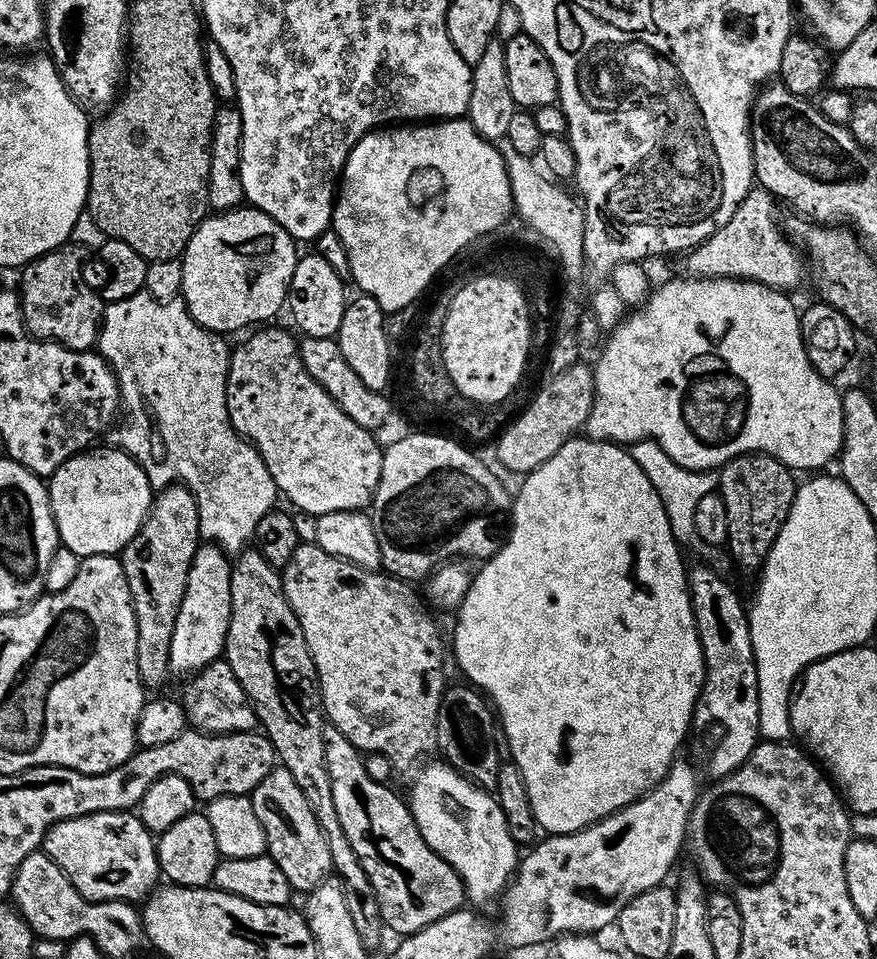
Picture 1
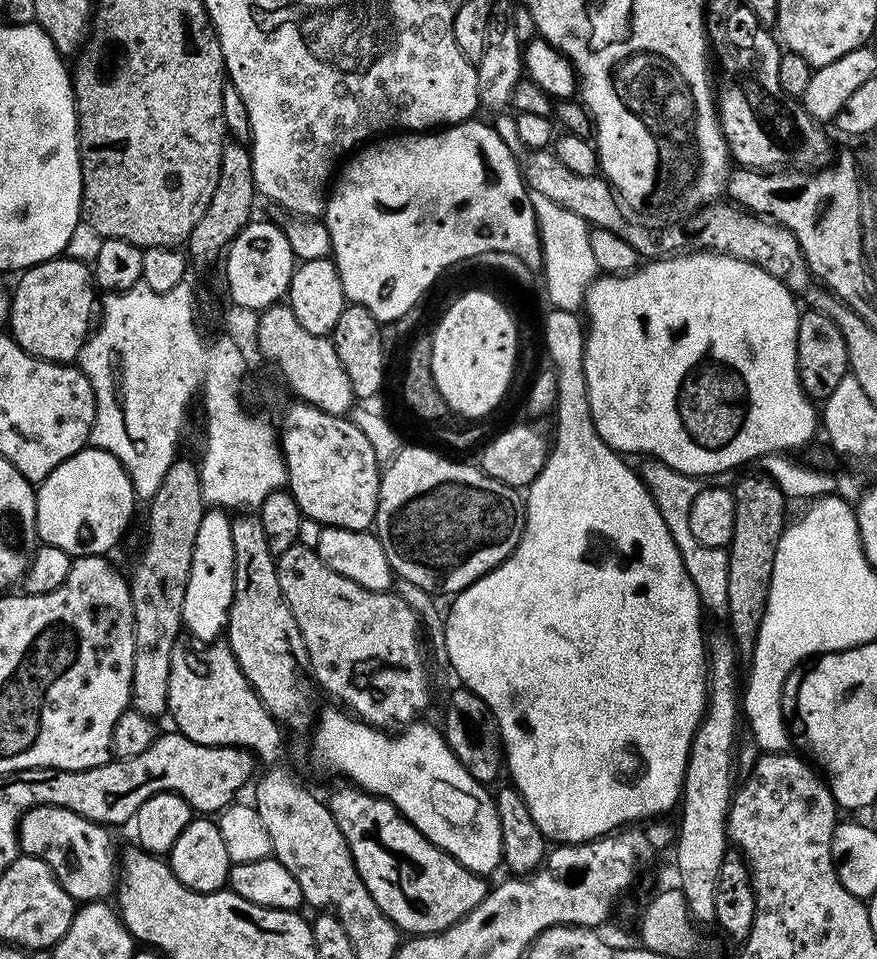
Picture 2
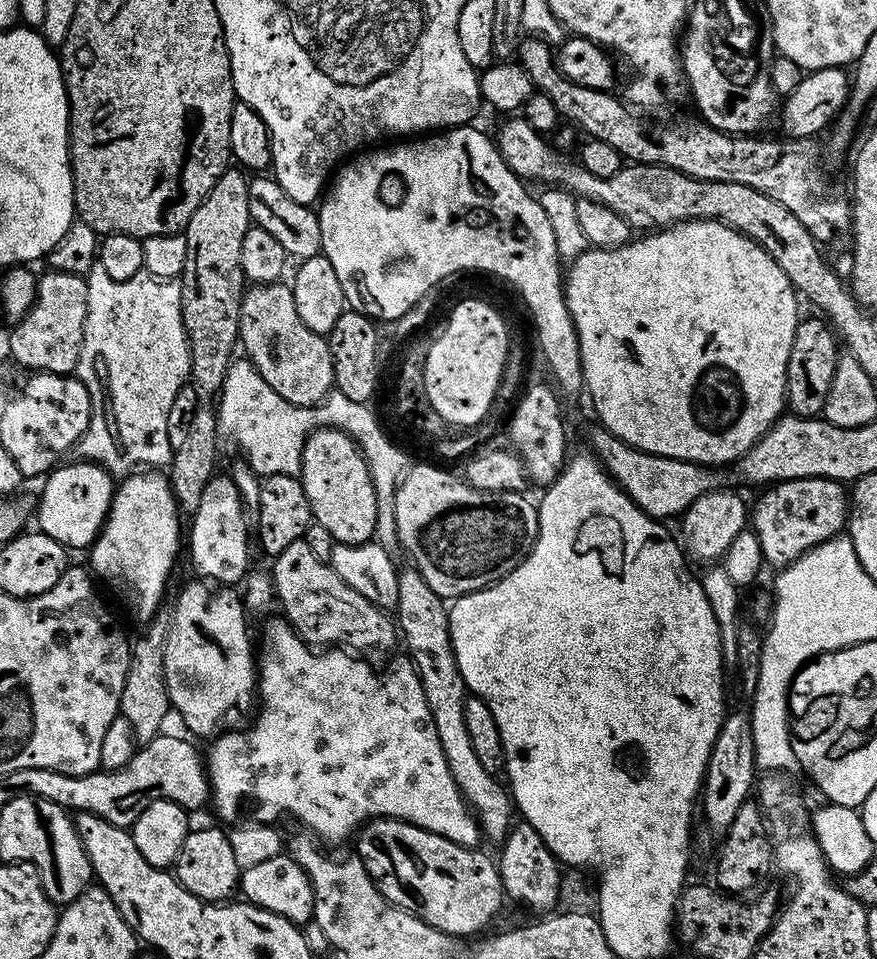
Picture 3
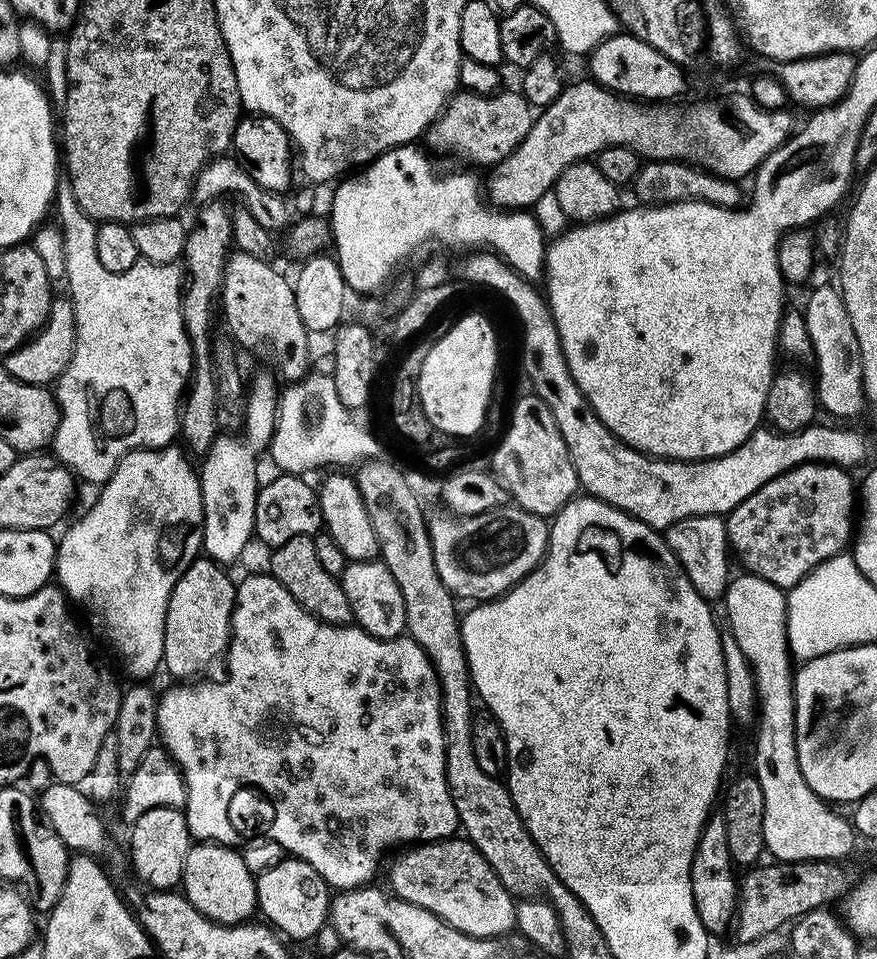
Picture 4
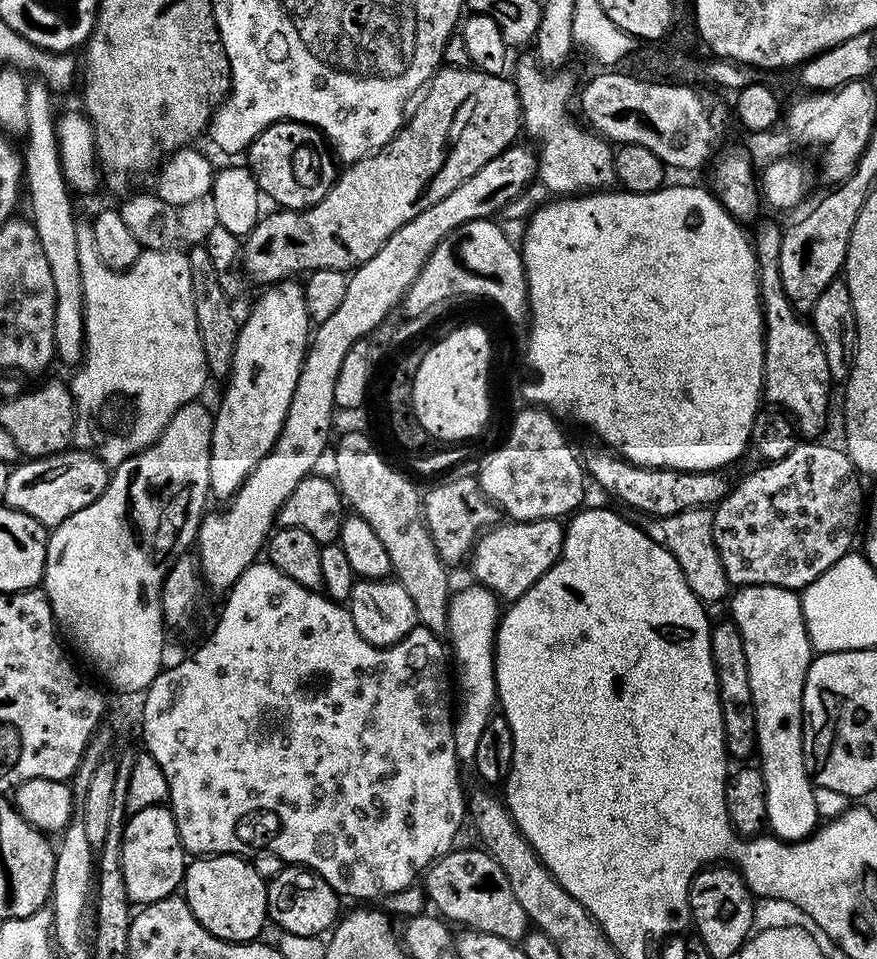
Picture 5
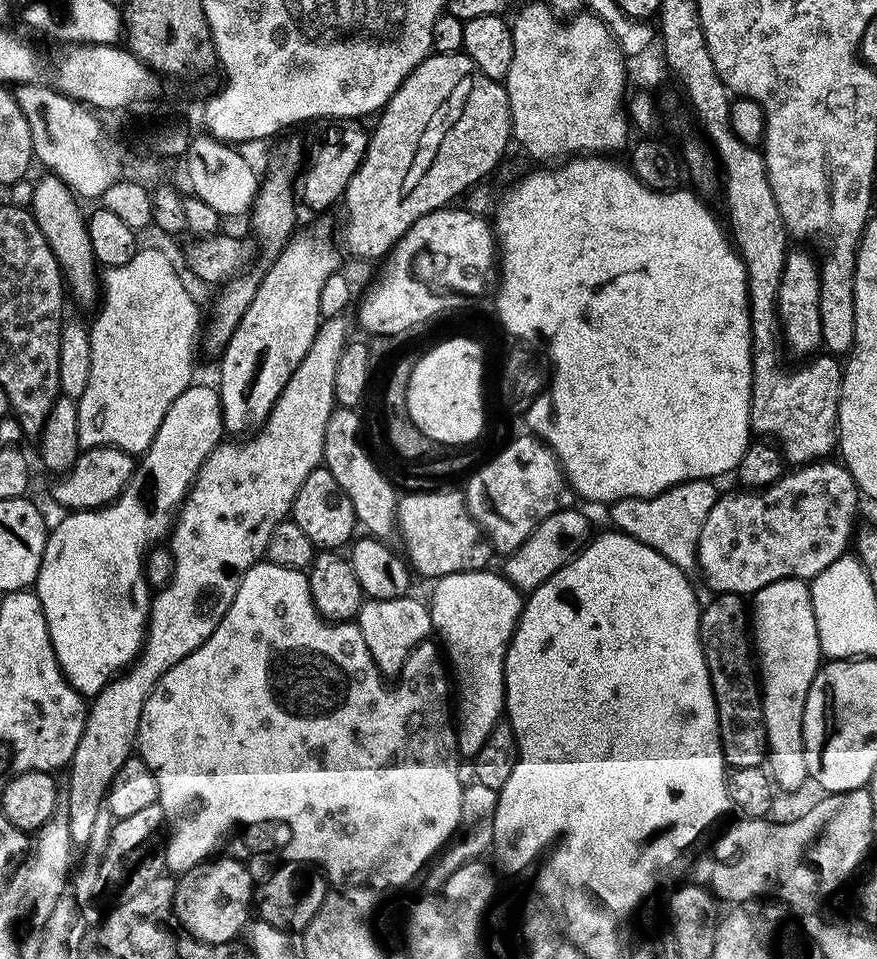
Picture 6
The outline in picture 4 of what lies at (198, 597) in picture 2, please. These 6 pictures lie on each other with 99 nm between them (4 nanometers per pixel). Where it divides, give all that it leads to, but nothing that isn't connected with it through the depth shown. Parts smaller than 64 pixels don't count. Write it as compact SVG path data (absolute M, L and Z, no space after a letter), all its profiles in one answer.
M271 371L260 372L250 380L250 387L246 392L245 422L239 434L220 434L210 446L210 450L199 465L198 475L200 489L202 490L202 510L204 511L204 543L202 552L209 560L216 561L221 566L229 566L248 548L248 543L253 543L256 523L254 522L254 510L256 509L256 459L269 447L272 435L275 432L276 411L278 399L278 380Z

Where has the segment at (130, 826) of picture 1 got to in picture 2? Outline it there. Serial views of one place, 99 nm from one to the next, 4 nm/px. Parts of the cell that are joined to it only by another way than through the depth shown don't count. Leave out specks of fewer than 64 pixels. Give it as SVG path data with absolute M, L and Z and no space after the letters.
M39 804L20 818L20 850L25 856L42 858L46 866L52 868L54 878L77 902L100 902L113 895L118 884L118 856L112 853L112 836L107 827L74 814L69 808L55 808L49 804Z

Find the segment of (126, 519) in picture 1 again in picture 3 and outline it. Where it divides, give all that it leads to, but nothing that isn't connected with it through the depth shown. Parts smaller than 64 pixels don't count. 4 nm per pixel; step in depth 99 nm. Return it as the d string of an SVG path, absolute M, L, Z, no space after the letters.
M64 462L47 473L44 489L40 492L40 504L38 500L34 508L34 520L40 523L37 524L39 531L63 544L65 549L88 550L104 528L104 520L112 505L114 477L100 464L77 463Z

